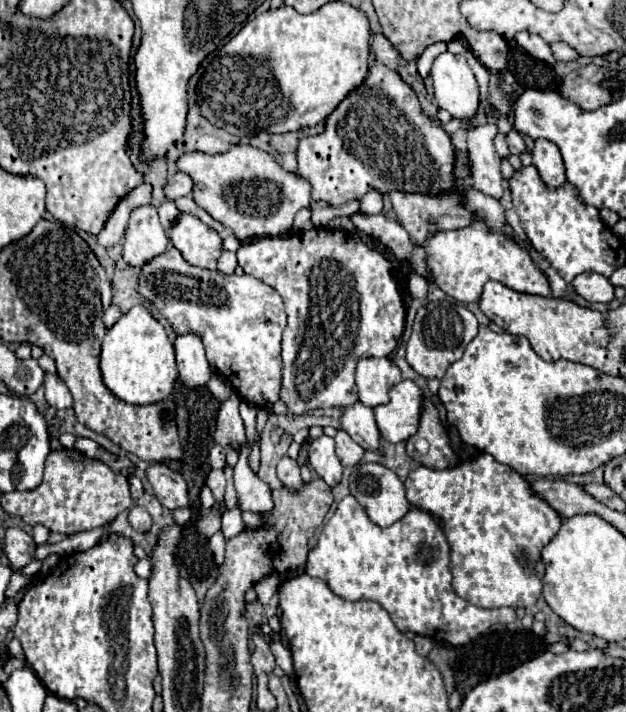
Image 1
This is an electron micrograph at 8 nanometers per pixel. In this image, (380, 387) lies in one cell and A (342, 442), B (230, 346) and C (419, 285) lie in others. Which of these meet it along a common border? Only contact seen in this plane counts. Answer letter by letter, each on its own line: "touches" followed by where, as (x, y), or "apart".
A: apart
B: apart
C: apart

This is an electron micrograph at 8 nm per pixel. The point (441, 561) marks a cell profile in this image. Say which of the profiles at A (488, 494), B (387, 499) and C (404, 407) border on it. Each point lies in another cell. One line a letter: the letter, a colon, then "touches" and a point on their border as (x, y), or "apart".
A: touches (449, 566)
B: touches (371, 519)
C: apart

